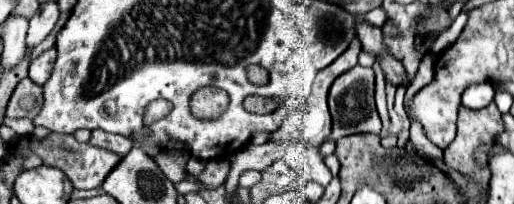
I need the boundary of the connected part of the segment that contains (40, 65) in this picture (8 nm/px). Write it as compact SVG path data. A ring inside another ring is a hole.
M54 49L44 51L40 57L36 57L36 59L30 61L28 77L30 77L36 85L44 85L46 79L50 77L50 71L52 71L52 67L54 67L54 61L56 61L56 51L54 51Z

